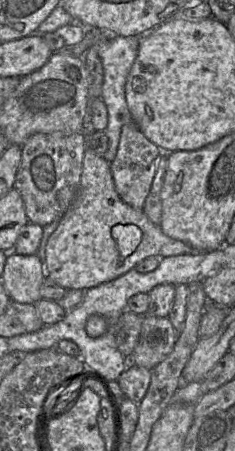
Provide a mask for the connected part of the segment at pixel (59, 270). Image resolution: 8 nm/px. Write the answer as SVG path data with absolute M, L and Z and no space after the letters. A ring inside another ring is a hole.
M89 109L83 120L86 148L79 188L45 248L46 276L66 290L86 291L114 280L150 256L164 258L201 253L165 235L142 209L135 209L122 201L115 189L110 163L87 147L87 139L95 131Z

